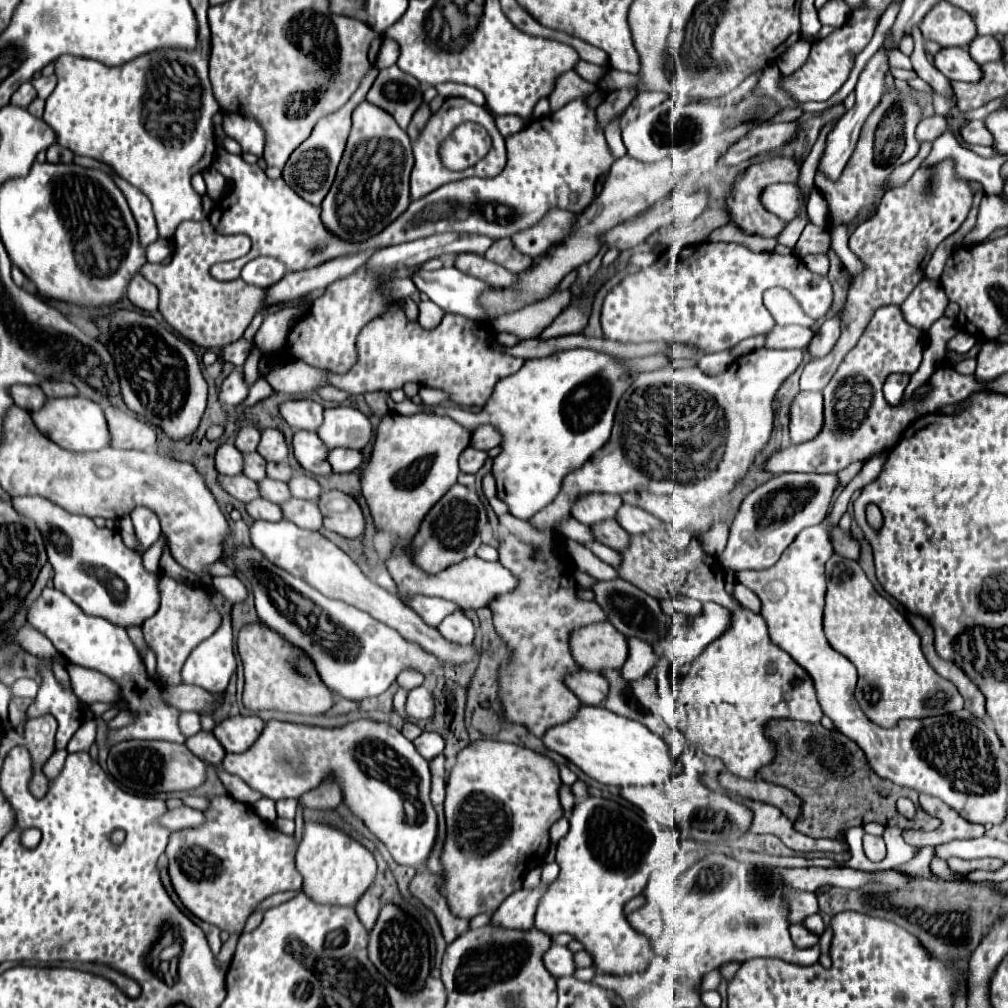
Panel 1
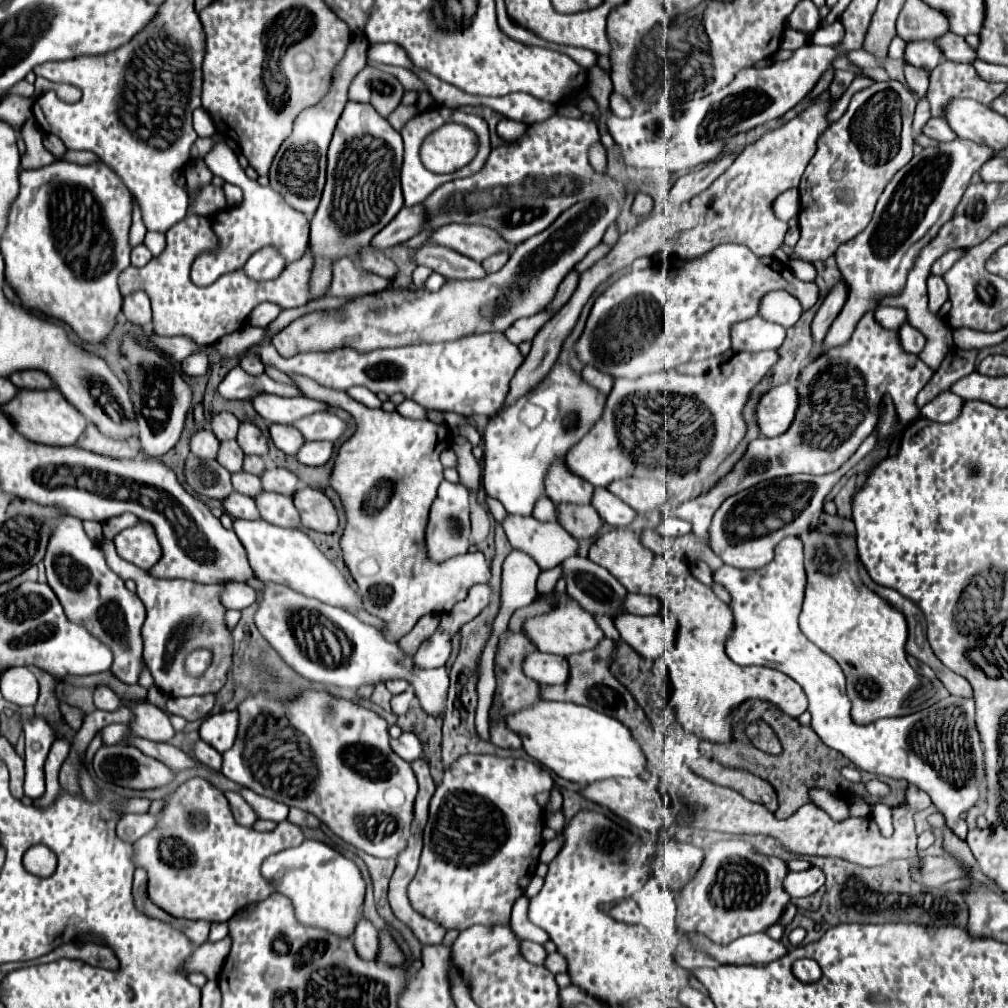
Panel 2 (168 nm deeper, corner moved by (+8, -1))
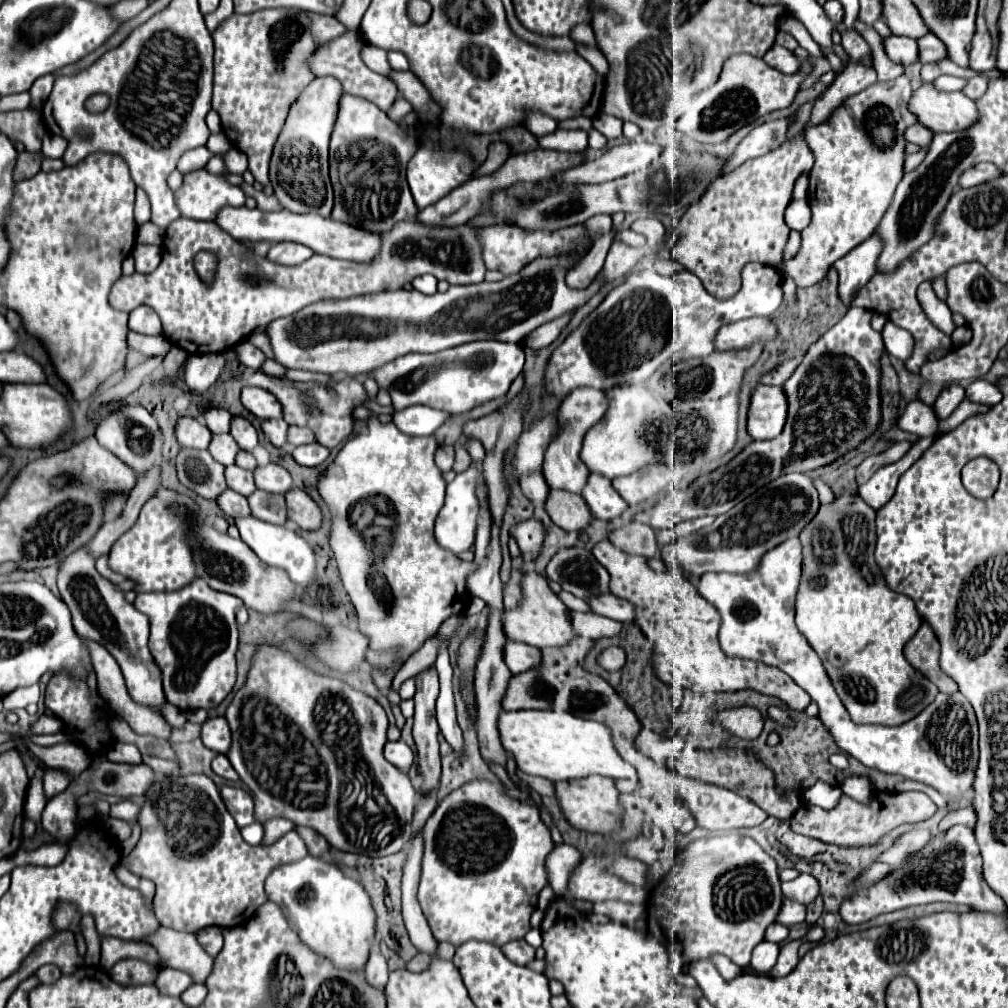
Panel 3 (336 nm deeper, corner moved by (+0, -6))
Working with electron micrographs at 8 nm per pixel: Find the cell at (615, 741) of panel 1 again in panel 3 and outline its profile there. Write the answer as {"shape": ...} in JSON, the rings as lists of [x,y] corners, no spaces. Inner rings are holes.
{"shape":[[[517,710],[517,712],[499,712],[497,728],[503,748],[513,756],[517,768],[531,776],[543,776],[551,782],[571,780],[591,774],[601,774],[607,778],[631,778],[635,768],[623,758],[619,758],[613,748],[609,728],[593,722],[571,716],[569,712],[555,710]]]}

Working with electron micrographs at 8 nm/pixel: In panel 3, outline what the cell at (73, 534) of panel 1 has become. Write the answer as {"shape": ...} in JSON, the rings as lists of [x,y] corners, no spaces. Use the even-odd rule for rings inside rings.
{"shape":[[[81,548],[79,552],[73,552],[67,560],[63,560],[59,568],[57,586],[63,602],[71,610],[75,632],[83,638],[99,642],[117,660],[131,700],[147,708],[153,708],[155,712],[161,712],[161,706],[167,700],[161,688],[161,670],[147,648],[147,638],[149,638],[147,616],[135,610],[135,606],[123,598],[123,592],[119,592],[113,586],[113,582],[105,580],[95,570],[95,560],[87,556],[85,548]]]}

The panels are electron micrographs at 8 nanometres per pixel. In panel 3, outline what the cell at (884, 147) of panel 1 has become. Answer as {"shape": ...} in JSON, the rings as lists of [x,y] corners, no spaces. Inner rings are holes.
{"shape":[[[899,76],[889,82],[875,82],[867,86],[863,92],[849,96],[839,108],[831,112],[831,116],[817,126],[809,126],[805,132],[805,140],[809,150],[815,156],[815,164],[809,172],[809,192],[807,200],[813,212],[811,224],[801,230],[801,248],[797,256],[785,262],[785,272],[795,280],[799,288],[813,286],[825,278],[829,268],[851,252],[861,240],[867,240],[871,232],[875,232],[881,222],[885,210],[893,200],[893,192],[903,178],[903,148],[905,138],[903,132],[909,124],[915,122],[915,116],[907,112],[907,100],[911,98],[911,86],[907,76]]]}

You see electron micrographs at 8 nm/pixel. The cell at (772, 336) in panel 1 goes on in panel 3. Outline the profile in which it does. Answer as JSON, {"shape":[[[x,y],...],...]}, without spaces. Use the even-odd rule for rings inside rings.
{"shape":[[[747,318],[747,320],[739,320],[735,324],[719,328],[713,344],[717,350],[733,350],[733,348],[745,348],[751,342],[765,344],[771,338],[775,338],[773,320],[769,320],[769,318]]]}

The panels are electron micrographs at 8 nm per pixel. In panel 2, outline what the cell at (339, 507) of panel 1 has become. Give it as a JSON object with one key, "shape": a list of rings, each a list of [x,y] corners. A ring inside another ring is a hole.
{"shape":[[[301,487],[293,497],[295,507],[301,513],[301,525],[321,533],[333,533],[339,527],[339,515],[331,499],[311,487]]]}

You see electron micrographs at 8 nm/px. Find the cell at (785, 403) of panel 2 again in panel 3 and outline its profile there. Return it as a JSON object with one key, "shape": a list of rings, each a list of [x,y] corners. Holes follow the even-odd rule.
{"shape":[[[757,384],[751,392],[747,414],[747,434],[753,440],[771,440],[779,436],[787,418],[787,398],[781,386]]]}

